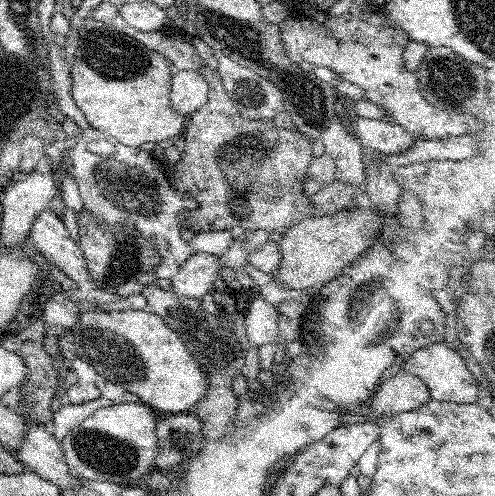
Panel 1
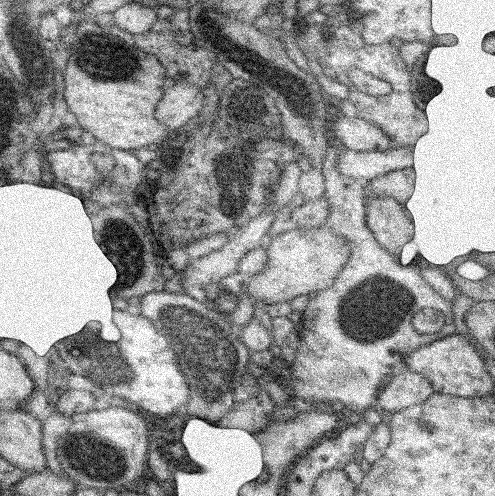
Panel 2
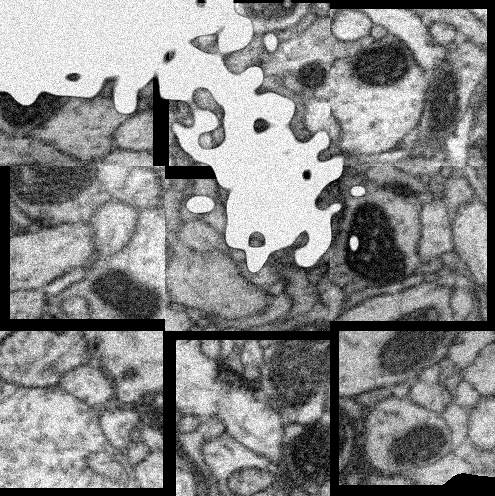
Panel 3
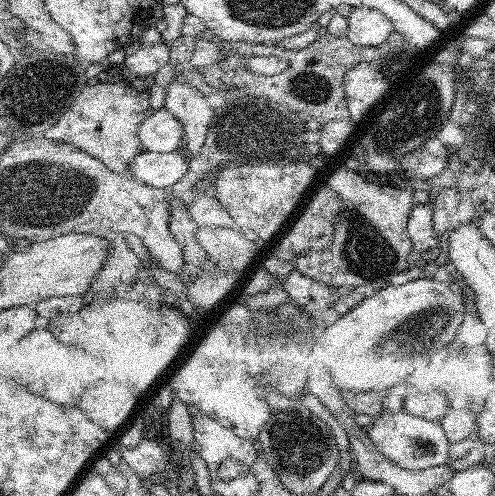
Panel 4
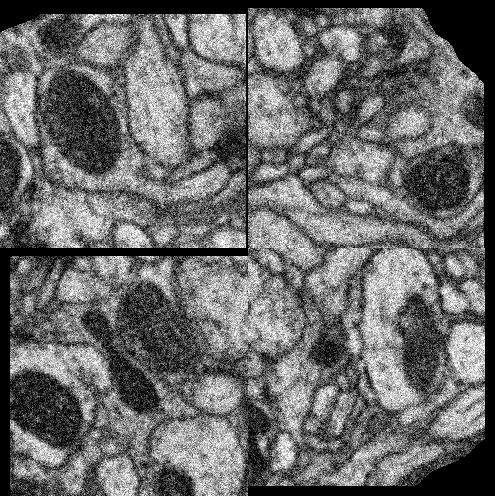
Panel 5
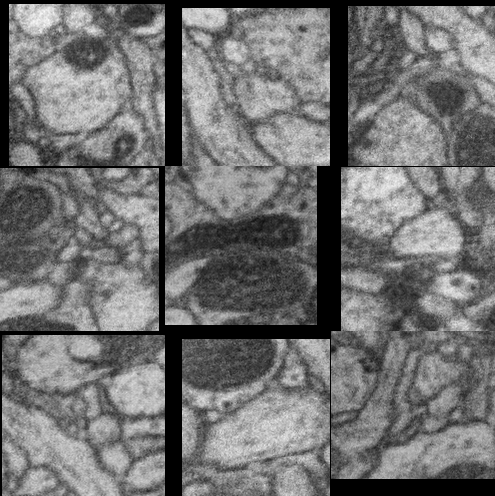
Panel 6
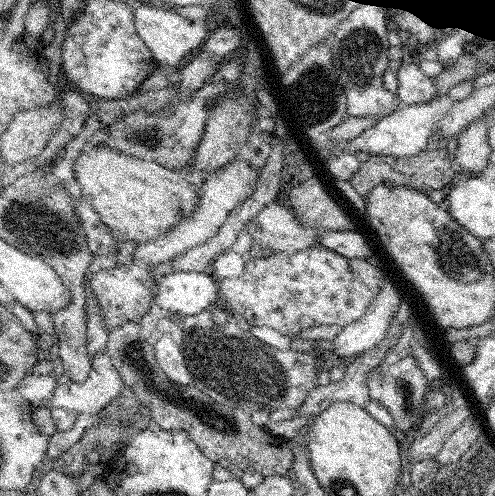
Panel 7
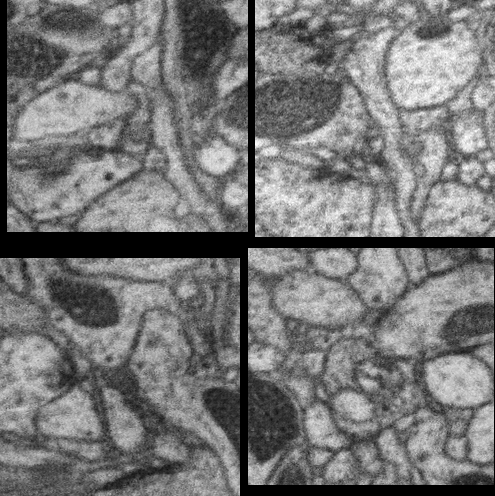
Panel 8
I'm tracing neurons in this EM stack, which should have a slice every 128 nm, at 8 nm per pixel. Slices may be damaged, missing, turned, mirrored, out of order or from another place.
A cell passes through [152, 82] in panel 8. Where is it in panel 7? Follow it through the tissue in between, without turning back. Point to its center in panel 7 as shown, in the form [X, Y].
[103, 386]

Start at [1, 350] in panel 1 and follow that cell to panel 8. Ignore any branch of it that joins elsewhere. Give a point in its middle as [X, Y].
[460, 380]

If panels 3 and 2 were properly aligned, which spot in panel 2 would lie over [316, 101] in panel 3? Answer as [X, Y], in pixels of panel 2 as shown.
[181, 99]

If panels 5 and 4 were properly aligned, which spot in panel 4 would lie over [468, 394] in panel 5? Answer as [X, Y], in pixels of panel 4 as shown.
[490, 352]

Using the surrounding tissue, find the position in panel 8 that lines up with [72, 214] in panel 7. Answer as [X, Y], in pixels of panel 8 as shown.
[72, 190]

